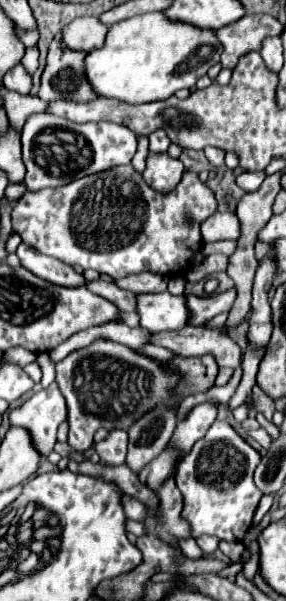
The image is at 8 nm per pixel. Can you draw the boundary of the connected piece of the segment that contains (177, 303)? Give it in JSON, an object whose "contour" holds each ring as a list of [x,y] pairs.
{"contour":[[[170,292],[138,294],[136,312],[140,316],[140,326],[148,332],[176,330],[188,322],[186,298],[174,296]]]}

